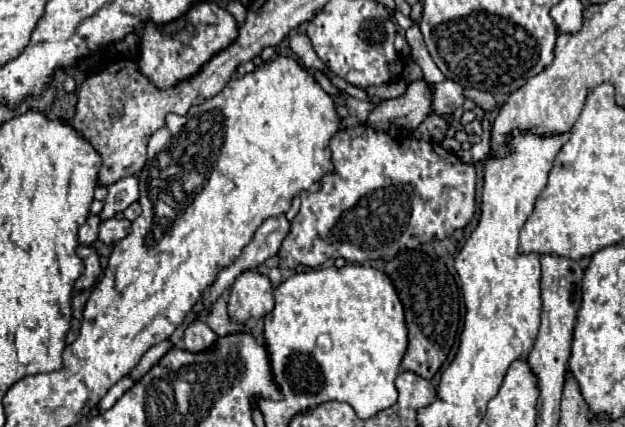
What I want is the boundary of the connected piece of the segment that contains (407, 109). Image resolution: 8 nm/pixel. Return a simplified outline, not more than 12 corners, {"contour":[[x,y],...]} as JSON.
{"contour":[[425,79],[383,101],[367,125],[415,129],[433,111]]}

